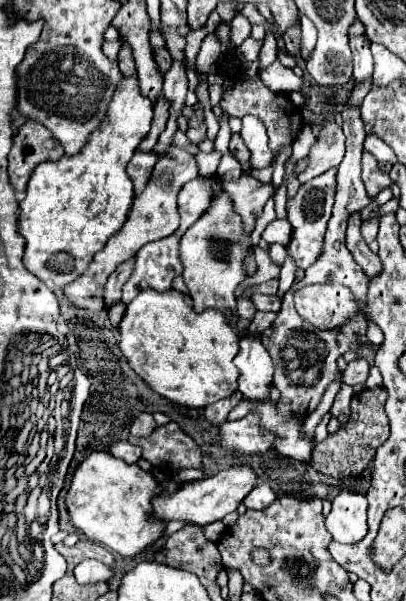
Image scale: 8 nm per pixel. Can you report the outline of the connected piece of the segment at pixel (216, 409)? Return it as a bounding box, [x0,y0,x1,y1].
[204,390,242,426]

